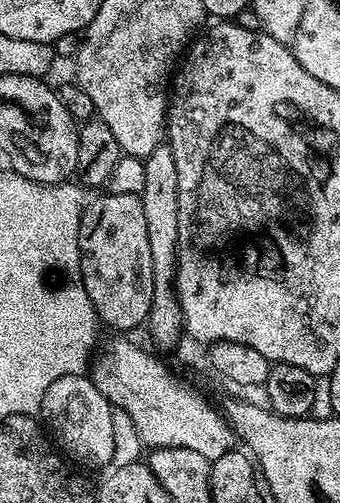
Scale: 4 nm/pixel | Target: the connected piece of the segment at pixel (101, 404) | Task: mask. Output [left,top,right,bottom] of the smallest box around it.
[39,374,113,465]

